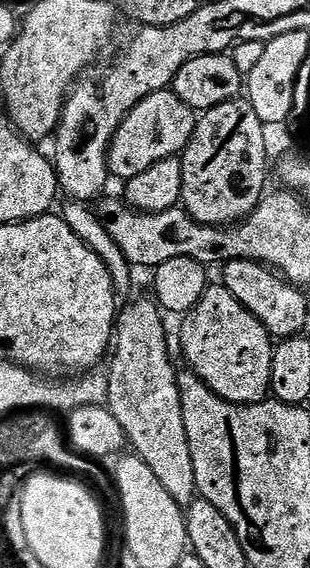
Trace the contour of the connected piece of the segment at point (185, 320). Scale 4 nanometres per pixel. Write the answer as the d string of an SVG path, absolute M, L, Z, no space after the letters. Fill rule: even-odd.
M208 286L195 308L182 316L181 323L179 343L187 358L186 366L213 394L230 403L262 403L268 398L275 352L273 337L229 289Z

